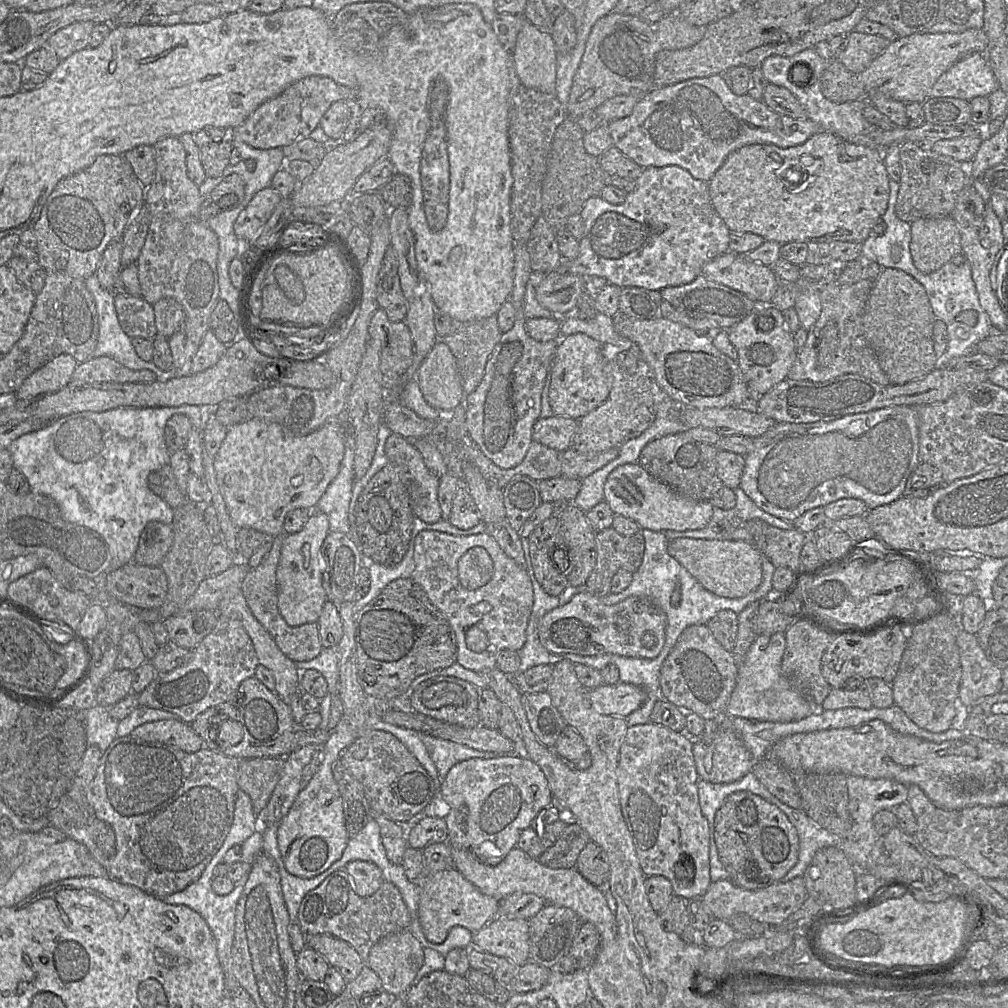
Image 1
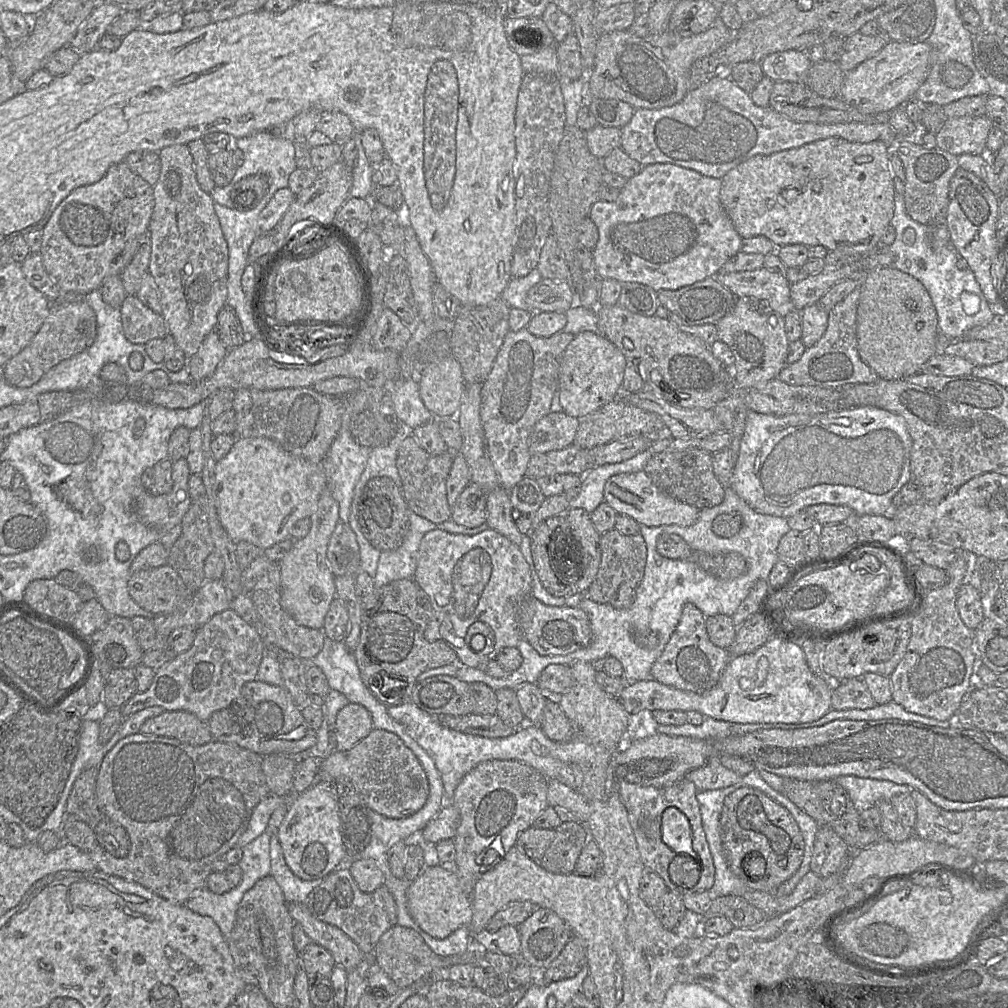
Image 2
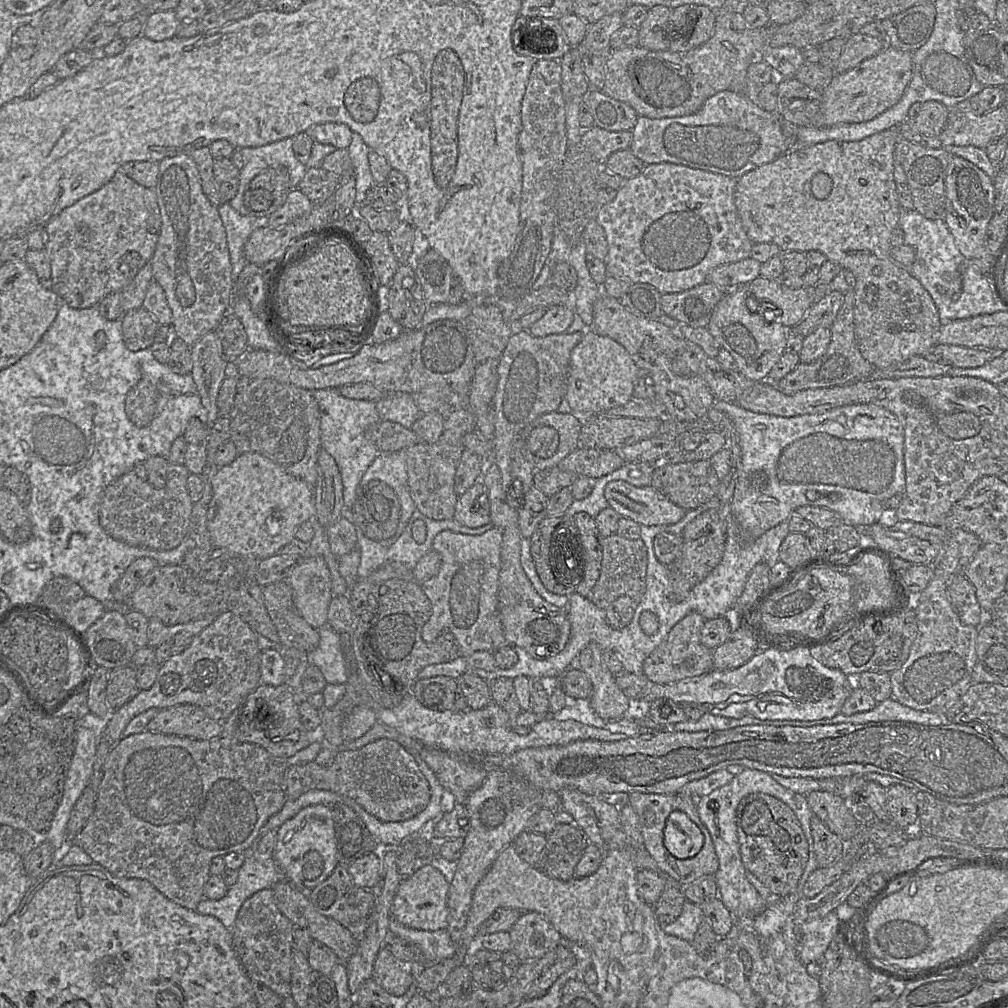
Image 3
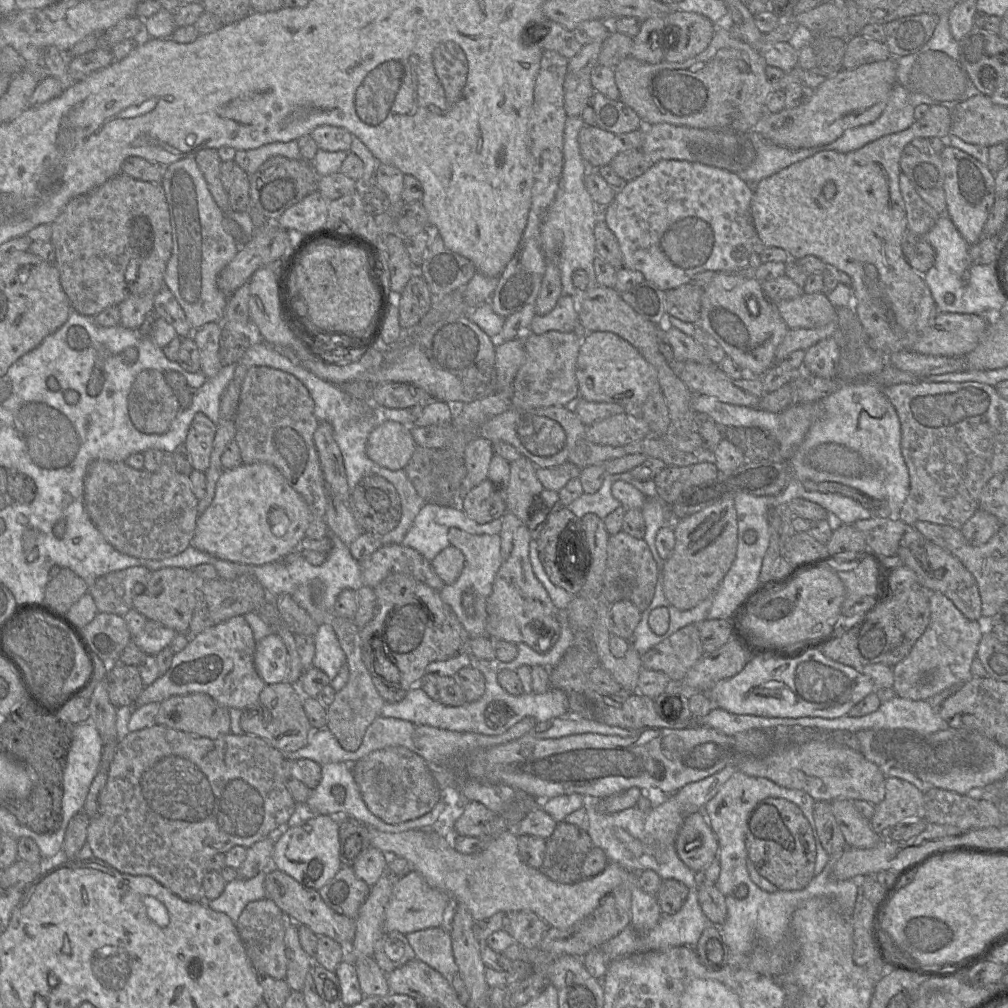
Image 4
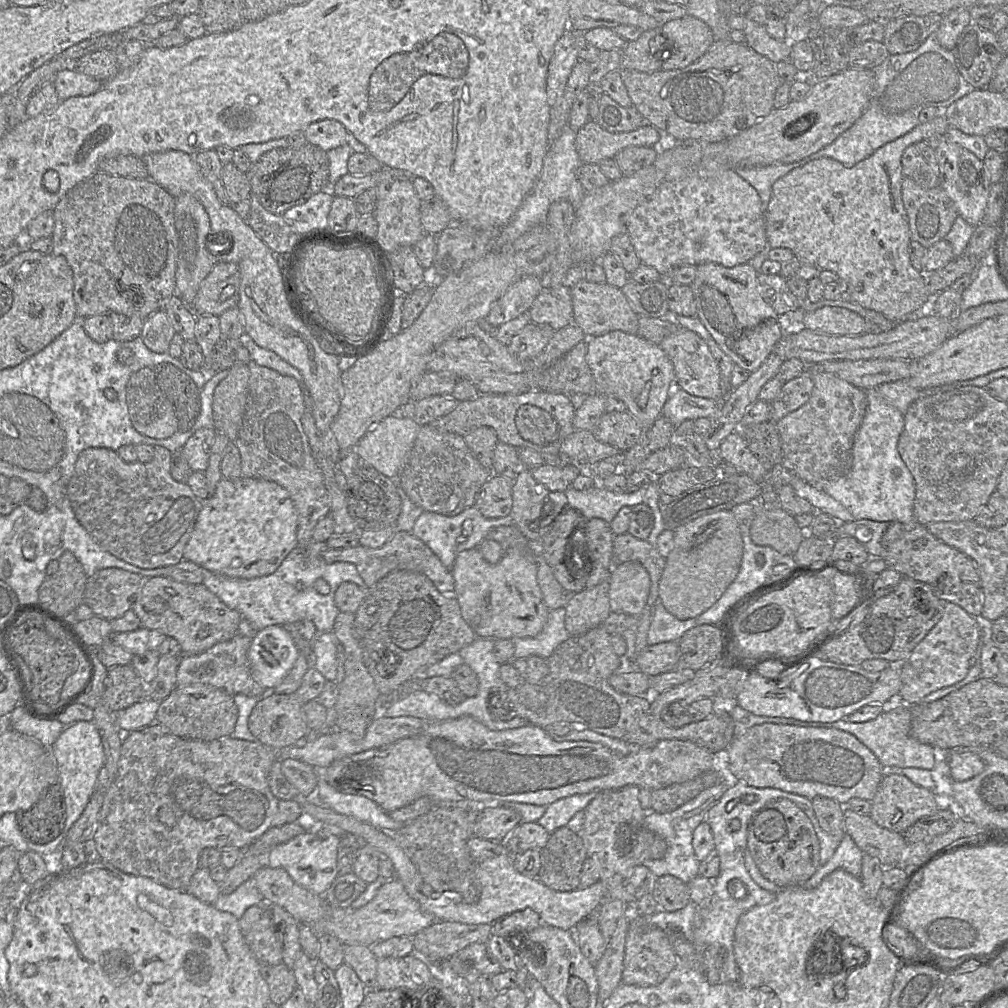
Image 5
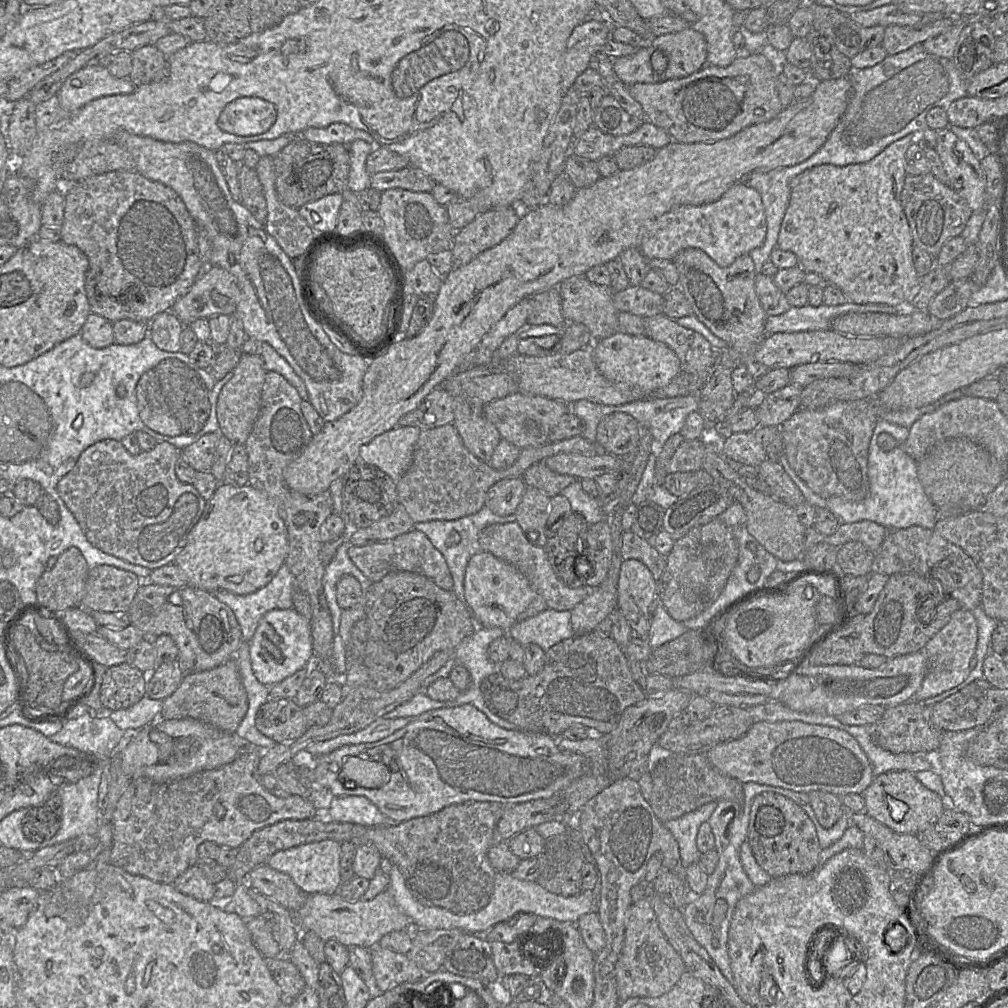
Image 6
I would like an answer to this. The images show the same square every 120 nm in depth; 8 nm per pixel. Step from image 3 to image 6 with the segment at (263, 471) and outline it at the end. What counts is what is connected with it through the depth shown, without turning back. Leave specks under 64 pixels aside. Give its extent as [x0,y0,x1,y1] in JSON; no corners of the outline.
[174,483,289,595]

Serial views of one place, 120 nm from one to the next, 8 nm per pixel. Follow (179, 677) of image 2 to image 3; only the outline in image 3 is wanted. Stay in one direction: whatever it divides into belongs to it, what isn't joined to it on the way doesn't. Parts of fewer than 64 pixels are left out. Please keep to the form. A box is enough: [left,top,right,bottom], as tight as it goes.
[104,610,261,743]

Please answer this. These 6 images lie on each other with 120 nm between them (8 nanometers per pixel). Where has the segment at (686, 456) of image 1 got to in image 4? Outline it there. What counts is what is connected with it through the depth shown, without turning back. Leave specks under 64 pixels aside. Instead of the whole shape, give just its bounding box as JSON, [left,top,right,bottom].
[654,462,720,506]

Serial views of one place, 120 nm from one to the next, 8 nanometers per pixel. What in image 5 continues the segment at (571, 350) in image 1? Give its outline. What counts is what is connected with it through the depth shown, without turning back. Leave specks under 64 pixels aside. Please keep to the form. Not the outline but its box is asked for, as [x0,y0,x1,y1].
[585,330,675,430]

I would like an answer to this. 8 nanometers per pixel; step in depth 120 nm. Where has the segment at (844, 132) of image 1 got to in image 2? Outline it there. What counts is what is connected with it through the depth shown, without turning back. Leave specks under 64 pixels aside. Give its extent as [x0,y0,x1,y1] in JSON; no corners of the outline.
[760,50,812,82]

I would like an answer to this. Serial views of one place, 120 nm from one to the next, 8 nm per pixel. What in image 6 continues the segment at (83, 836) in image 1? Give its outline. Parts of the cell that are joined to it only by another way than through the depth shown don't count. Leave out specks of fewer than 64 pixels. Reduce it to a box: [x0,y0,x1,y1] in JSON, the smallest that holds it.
[109,743,317,884]

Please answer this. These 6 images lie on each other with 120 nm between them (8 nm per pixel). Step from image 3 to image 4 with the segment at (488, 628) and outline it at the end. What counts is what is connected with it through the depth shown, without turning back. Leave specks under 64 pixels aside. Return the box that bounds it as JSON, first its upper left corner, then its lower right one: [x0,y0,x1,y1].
[439,528,501,638]

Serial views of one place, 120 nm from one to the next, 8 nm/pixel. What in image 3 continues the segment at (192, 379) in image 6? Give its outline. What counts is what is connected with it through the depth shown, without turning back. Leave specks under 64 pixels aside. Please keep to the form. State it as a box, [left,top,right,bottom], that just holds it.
[125,379,177,427]

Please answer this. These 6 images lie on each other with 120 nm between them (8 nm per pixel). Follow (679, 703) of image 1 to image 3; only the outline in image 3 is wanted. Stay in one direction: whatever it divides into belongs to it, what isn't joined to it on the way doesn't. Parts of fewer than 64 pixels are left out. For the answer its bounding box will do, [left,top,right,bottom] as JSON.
[643,612,713,684]

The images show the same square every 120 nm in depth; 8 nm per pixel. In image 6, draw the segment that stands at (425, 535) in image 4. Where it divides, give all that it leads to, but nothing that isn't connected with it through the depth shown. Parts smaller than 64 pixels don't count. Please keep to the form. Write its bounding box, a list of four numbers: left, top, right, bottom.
[413,507,515,602]

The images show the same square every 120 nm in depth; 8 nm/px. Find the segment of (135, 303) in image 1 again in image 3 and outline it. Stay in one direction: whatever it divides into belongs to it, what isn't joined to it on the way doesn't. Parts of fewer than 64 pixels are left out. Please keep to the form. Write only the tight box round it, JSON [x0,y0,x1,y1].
[122,306,160,351]

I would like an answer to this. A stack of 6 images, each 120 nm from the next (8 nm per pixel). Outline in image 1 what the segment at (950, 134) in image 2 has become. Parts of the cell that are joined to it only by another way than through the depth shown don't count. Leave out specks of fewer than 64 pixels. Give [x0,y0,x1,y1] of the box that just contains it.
[931,128,985,162]

